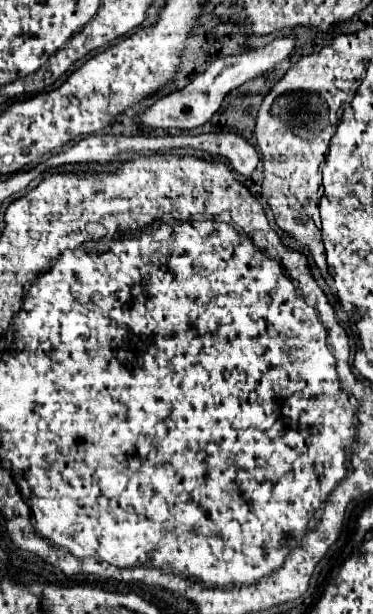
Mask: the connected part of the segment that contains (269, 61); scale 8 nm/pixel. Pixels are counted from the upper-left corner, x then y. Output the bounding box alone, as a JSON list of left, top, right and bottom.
[137,38,295,130]

